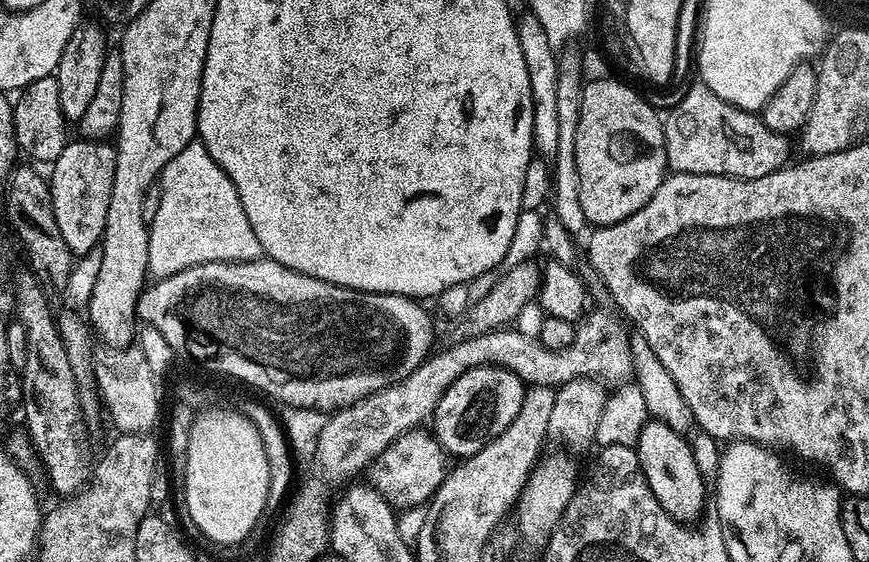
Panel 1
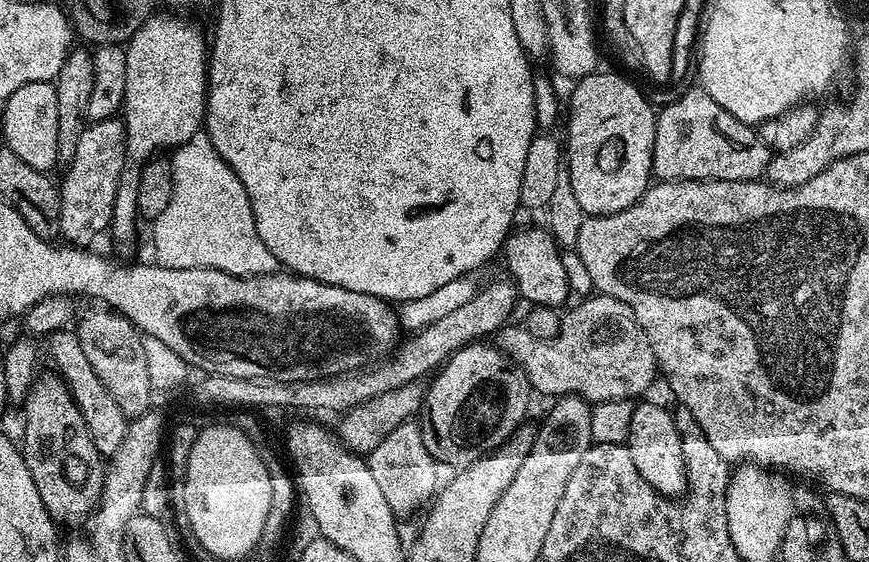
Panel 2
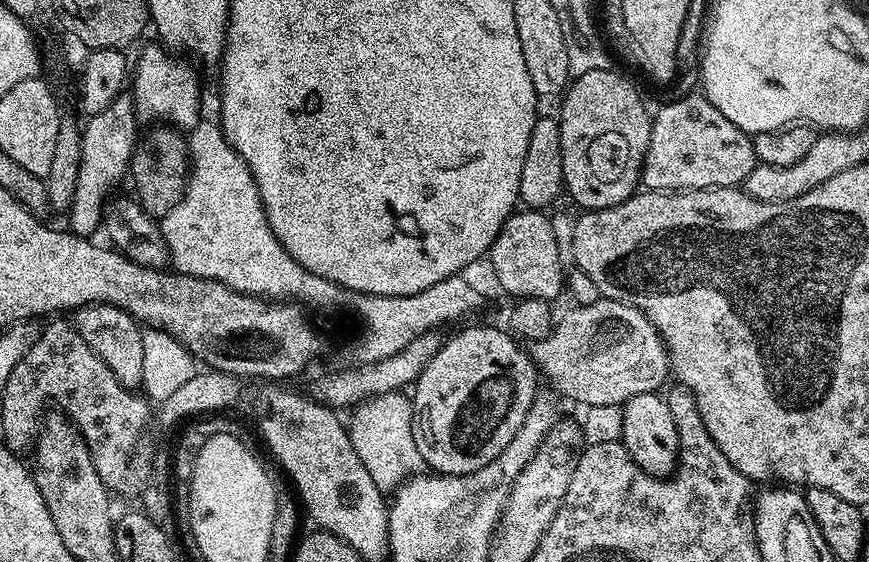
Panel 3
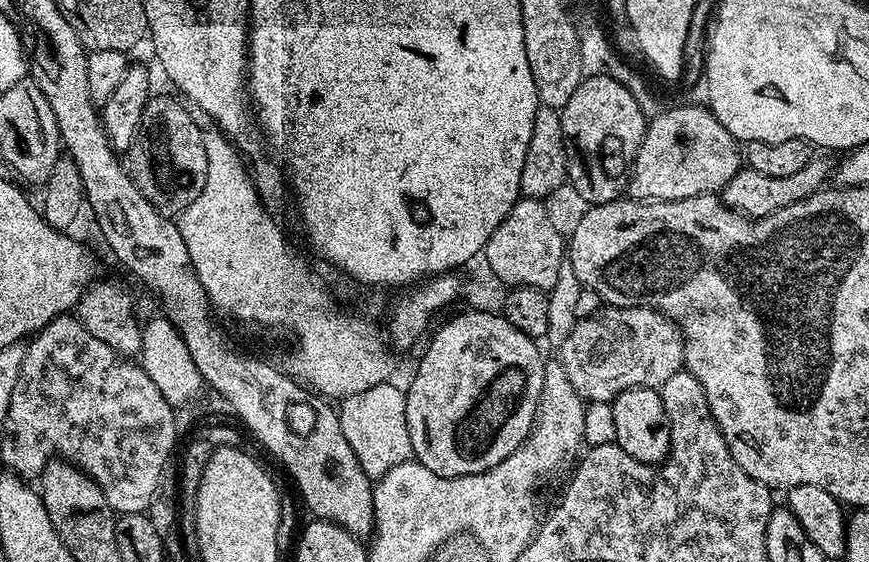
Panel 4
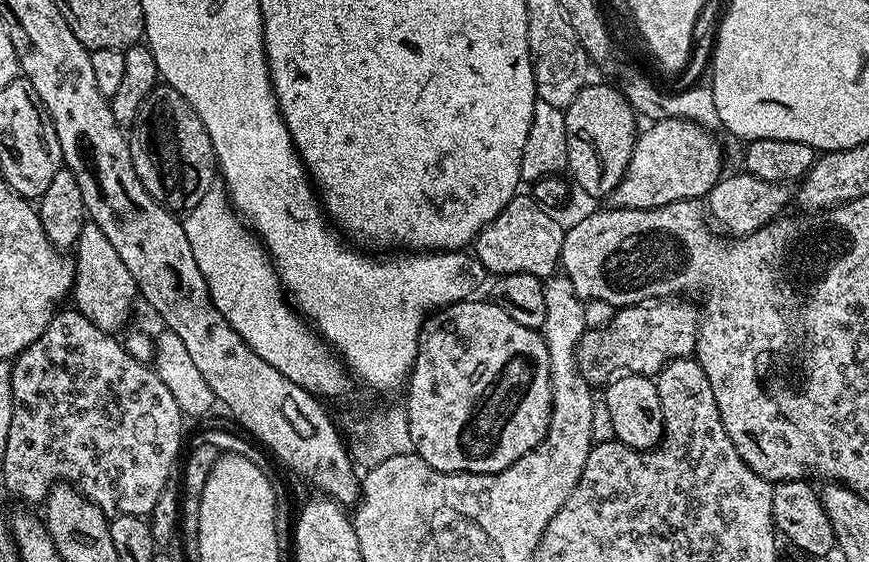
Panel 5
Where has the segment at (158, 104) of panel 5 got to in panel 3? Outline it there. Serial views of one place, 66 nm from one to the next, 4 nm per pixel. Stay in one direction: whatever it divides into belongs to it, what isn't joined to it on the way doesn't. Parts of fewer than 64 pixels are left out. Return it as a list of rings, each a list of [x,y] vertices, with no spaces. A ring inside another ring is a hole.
[[[156,126],[153,132],[145,131],[132,153],[130,180],[136,183],[135,199],[144,207],[147,216],[163,218],[178,206],[188,185],[190,161],[185,133],[175,126]]]

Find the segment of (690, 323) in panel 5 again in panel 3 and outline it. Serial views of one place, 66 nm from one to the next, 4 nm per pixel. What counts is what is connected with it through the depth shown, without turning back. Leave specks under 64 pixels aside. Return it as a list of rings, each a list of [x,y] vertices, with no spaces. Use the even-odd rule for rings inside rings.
[[[603,298],[571,310],[555,321],[546,339],[530,344],[537,369],[561,397],[569,396],[580,406],[623,406],[638,394],[661,391],[664,379],[670,376],[668,351],[664,339],[642,310]]]

